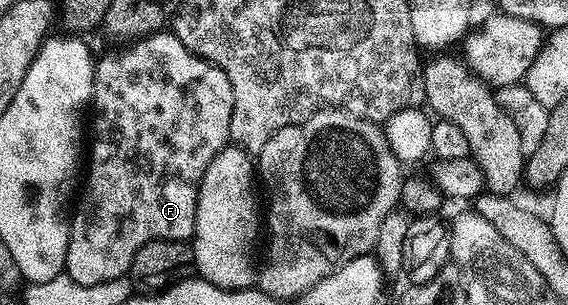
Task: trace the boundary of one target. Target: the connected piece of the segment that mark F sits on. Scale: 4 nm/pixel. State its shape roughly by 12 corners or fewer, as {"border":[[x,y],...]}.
{"border":[[171,32],[96,62],[66,274],[196,230],[226,72]]}

